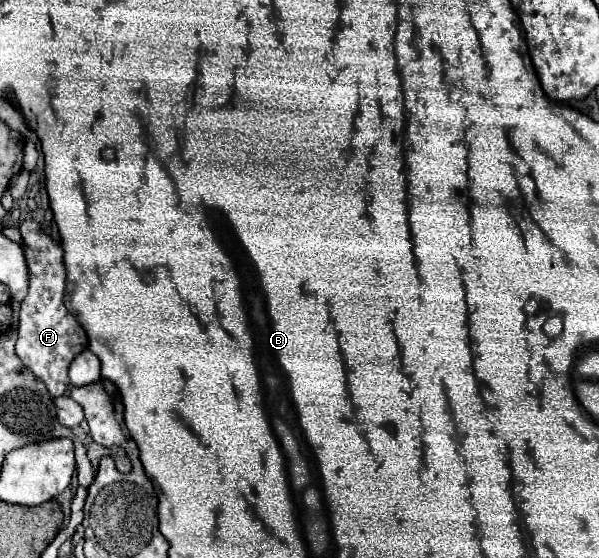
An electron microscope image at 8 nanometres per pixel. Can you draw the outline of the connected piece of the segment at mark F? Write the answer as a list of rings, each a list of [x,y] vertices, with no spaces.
[[[25,221],[19,225],[19,229],[23,235],[23,249],[29,265],[29,293],[21,303],[19,313],[17,355],[45,383],[51,397],[59,397],[69,387],[67,369],[71,361],[87,347],[87,335],[63,303],[67,281],[63,247],[53,241],[35,221]]]

